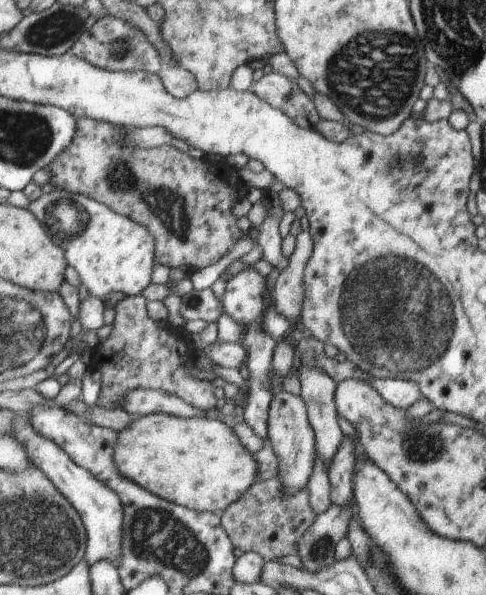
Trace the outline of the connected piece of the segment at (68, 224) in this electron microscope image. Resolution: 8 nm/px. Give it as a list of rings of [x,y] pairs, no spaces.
[[[55,188],[45,193],[27,207],[47,228],[47,233],[66,252],[68,265],[75,269],[80,282],[87,292],[104,300],[109,293],[123,293],[125,296],[137,296],[149,283],[151,265],[153,265],[153,239],[145,227],[141,227],[128,216],[113,212],[111,206],[104,205],[88,196],[72,193],[67,189]]]

